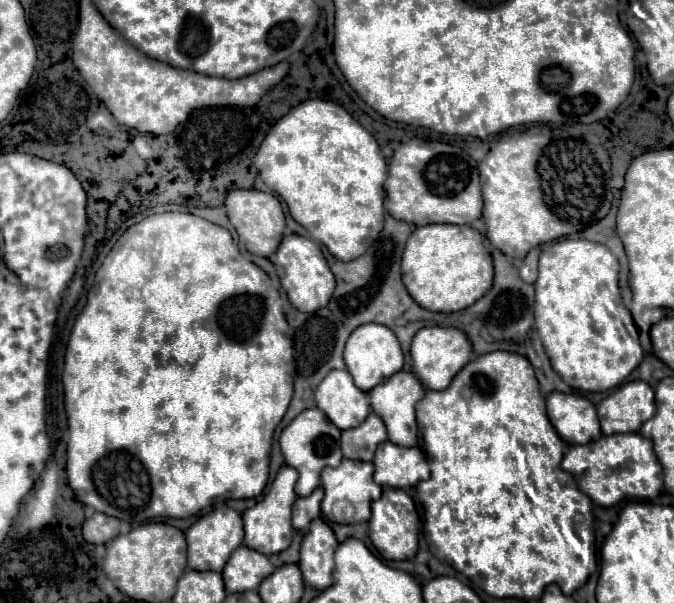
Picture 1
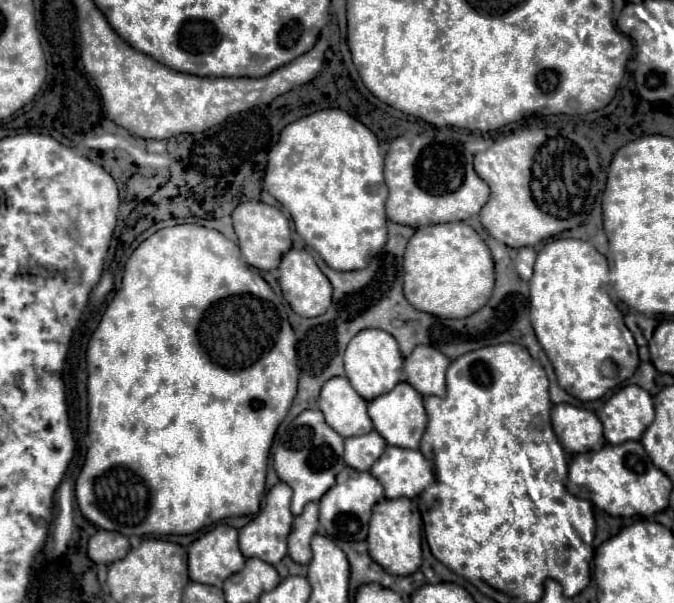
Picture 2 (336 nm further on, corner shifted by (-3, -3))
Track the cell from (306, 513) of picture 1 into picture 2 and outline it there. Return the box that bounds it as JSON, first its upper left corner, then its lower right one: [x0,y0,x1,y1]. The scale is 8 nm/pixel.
[289,502,319,564]

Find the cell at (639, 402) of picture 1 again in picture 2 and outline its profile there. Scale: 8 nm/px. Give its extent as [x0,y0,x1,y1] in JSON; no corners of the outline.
[599,386,653,444]

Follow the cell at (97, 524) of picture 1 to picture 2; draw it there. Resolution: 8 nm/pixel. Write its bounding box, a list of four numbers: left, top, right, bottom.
[89,530,129,564]

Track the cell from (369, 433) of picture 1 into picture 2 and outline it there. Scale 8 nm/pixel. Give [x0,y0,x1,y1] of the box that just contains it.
[345,430,387,470]

